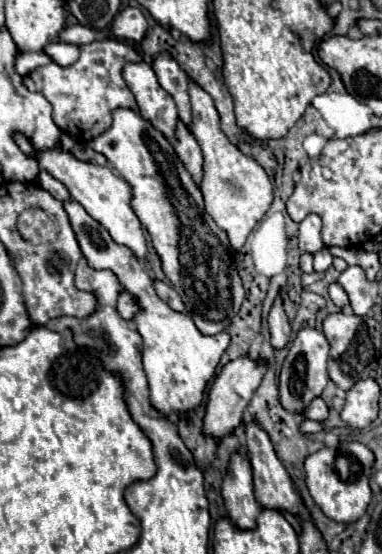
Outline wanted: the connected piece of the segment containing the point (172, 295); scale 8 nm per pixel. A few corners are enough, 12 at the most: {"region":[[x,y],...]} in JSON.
{"region":[[155,282],[163,302],[175,312],[185,312],[181,296],[169,284]]}

